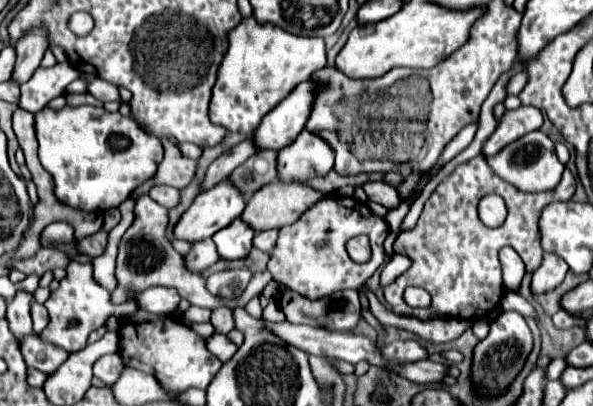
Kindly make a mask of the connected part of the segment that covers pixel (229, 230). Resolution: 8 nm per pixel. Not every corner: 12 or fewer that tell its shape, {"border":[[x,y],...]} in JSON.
{"border":[[242,219],[212,239],[222,259],[244,259],[254,229]]}

